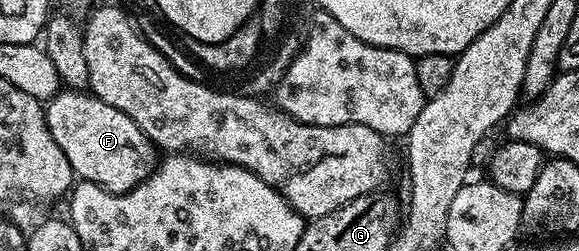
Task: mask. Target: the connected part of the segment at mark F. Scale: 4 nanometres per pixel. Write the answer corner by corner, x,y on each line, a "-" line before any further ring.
61,89
47,100
44,107
46,125
50,129
50,137
66,153
66,161
70,161
73,176
79,177
83,182
96,183
99,187
104,187
108,191
113,191
115,195
126,193
134,189
142,181
146,181
158,162
158,148
152,140
146,137
146,133
126,113
114,109
114,105
106,105
96,95
87,90
73,91
71,89

